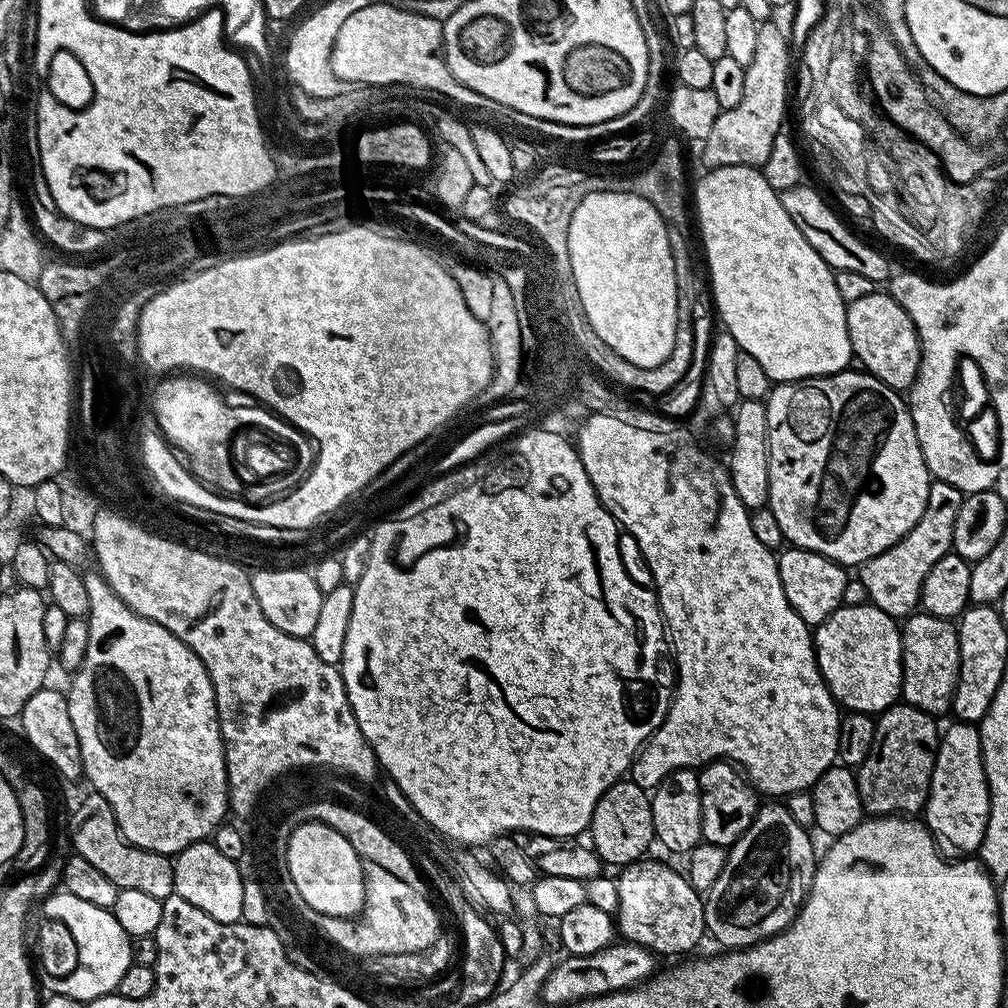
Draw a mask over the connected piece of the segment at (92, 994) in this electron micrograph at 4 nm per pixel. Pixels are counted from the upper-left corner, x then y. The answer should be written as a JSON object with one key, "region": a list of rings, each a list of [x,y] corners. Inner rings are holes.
{"region":[[[57,890],[43,901],[44,916],[48,921],[44,928],[48,932],[61,932],[60,945],[56,948],[52,960],[44,964],[44,973],[38,976],[39,983],[48,987],[52,994],[66,994],[75,1000],[97,1000],[100,996],[115,993],[122,974],[132,963],[132,942],[122,926],[118,926],[116,917],[107,908],[90,906],[74,894]],[[72,944],[76,947],[76,965],[72,968]]]}

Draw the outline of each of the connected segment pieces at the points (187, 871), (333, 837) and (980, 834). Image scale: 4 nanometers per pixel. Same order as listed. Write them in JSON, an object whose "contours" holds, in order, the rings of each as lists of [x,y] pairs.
{"contours":[[[[201,842],[183,848],[174,857],[175,895],[186,898],[190,906],[198,906],[210,918],[227,924],[238,924],[242,920],[242,890],[246,879],[245,873],[240,873],[241,865],[235,860],[226,858],[226,854],[216,849],[215,843]]],[[[300,824],[288,836],[283,863],[288,864],[287,879],[298,886],[308,906],[327,916],[359,916],[364,908],[364,864],[360,855],[334,830],[325,824]]],[[[952,722],[949,728],[943,729],[936,751],[930,794],[922,813],[923,823],[933,837],[953,844],[960,854],[972,854],[979,849],[986,834],[989,814],[988,779],[984,773],[984,751],[979,727],[975,724]]]]}

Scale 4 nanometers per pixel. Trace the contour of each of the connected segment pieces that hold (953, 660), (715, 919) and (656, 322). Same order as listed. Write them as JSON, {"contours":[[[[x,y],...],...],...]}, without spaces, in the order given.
{"contours":[[[[920,610],[903,621],[900,641],[902,642],[902,686],[900,690],[903,703],[914,706],[923,712],[929,712],[931,716],[943,717],[943,712],[947,713],[951,709],[960,669],[956,624],[952,620],[931,616],[929,612]]],[[[768,802],[765,808],[764,805],[757,807],[754,822],[750,822],[742,838],[730,845],[722,874],[718,874],[714,886],[710,886],[704,896],[704,926],[707,935],[721,944],[721,949],[749,948],[792,925],[808,896],[818,863],[818,852],[812,849],[812,840],[808,836],[811,836],[809,829],[798,826],[783,803]]],[[[605,190],[605,192],[589,191],[582,198],[582,202],[578,202],[578,206],[570,218],[566,249],[570,258],[570,273],[576,284],[579,306],[586,318],[589,319],[590,326],[594,328],[594,332],[598,334],[598,338],[602,338],[602,342],[606,342],[609,353],[613,357],[615,355],[621,356],[620,360],[623,363],[632,364],[636,368],[653,368],[672,357],[672,351],[675,346],[676,319],[678,318],[678,282],[674,274],[674,258],[677,253],[670,250],[670,228],[665,220],[660,217],[658,210],[654,210],[654,206],[650,206],[650,202],[646,202],[646,198],[638,198],[629,192],[614,192],[611,190]]]]}

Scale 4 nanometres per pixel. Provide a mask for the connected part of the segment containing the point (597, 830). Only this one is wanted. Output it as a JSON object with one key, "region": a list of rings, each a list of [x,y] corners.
{"region":[[[631,778],[617,780],[604,791],[602,798],[594,806],[591,832],[591,847],[605,865],[627,866],[637,863],[647,853],[644,851],[654,844],[652,801],[649,793],[639,788]]]}

